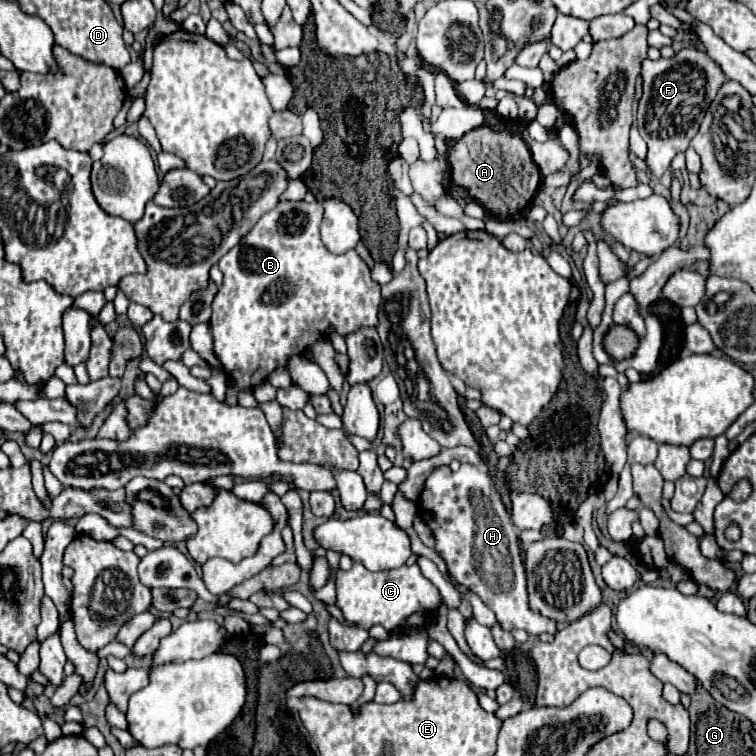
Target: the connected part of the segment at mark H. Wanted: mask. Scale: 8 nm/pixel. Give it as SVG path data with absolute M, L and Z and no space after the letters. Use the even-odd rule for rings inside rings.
M461 465L457 473L441 467L427 477L419 505L421 517L437 539L435 551L447 563L449 573L481 597L505 631L525 629L533 637L557 631L555 621L531 611L527 605L517 531L487 471L475 465Z

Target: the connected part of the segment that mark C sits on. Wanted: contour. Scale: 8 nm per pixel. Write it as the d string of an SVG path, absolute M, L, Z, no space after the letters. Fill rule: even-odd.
M359 561L353 563L349 571L339 569L337 571L337 605L341 607L347 621L355 621L359 627L369 629L371 625L379 623L385 629L395 629L403 623L403 619L415 611L433 611L441 595L437 587L421 575L419 565L401 565L397 569L385 569L385 571L367 571L365 565L359 565Z

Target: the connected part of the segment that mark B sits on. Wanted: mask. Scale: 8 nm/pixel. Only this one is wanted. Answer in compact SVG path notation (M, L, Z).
M279 201L275 209L267 211L255 225L253 229L247 233L247 237L243 237L243 241L231 249L225 257L221 257L219 261L219 269L223 271L223 287L219 289L219 293L213 299L213 315L211 315L211 333L213 333L213 351L217 355L217 359L223 365L223 371L231 377L231 405L239 403L239 393L241 391L249 391L253 393L261 383L265 383L269 379L269 375L279 369L279 367L287 367L287 361L293 355L303 355L307 351L307 347L311 347L313 343L321 341L321 339L329 339L331 331L337 331L341 337L347 337L355 331L359 331L361 327L377 327L379 325L379 303L381 303L381 293L379 293L379 283L375 283L371 279L371 271L367 267L367 263L359 257L357 251L347 251L343 255L335 255L331 253L323 241L319 239L319 221L323 217L323 207L319 205L319 201L307 203L307 201Z

